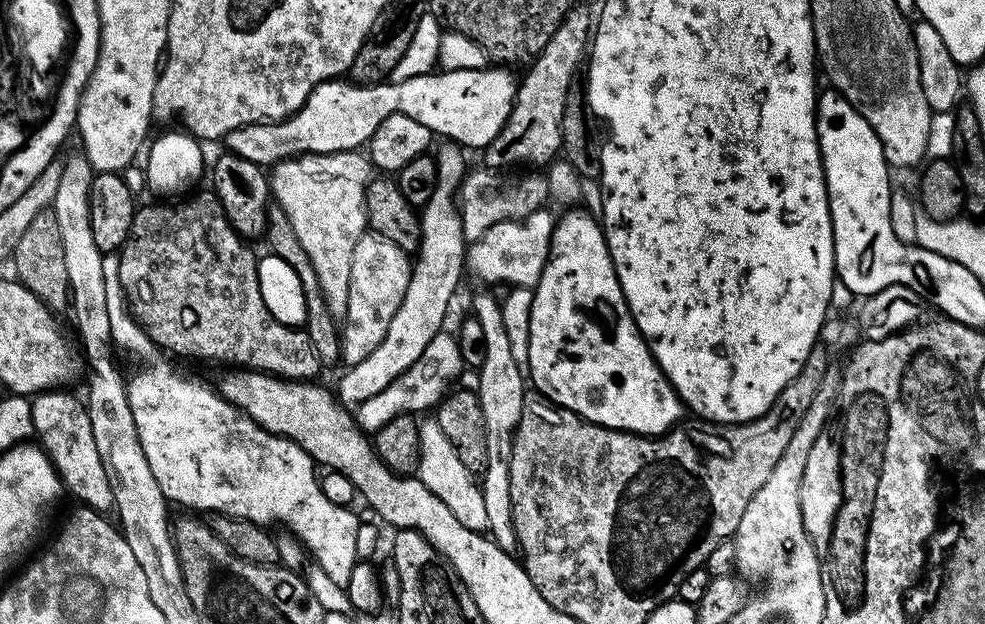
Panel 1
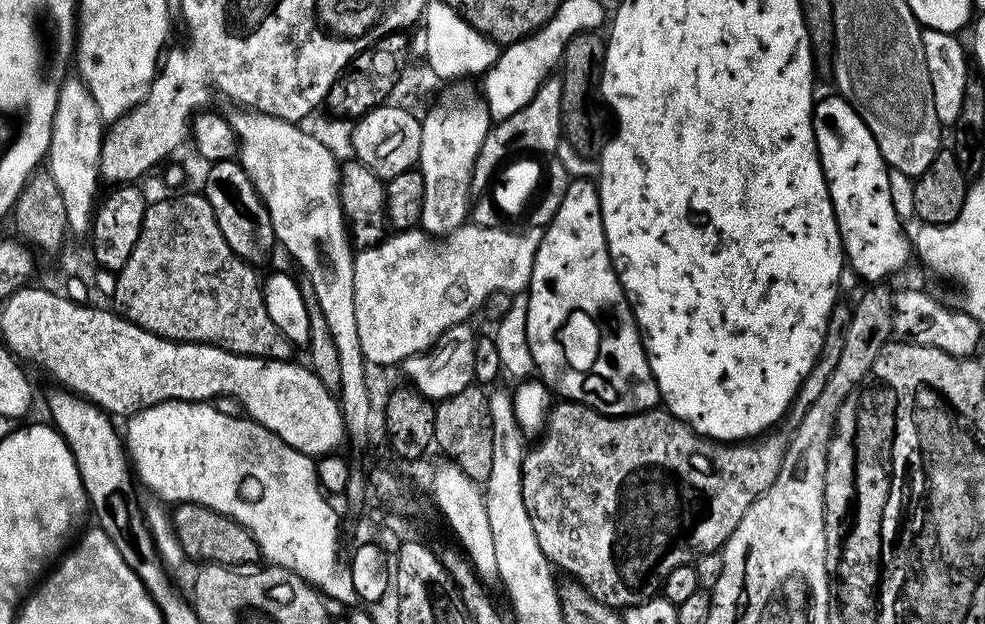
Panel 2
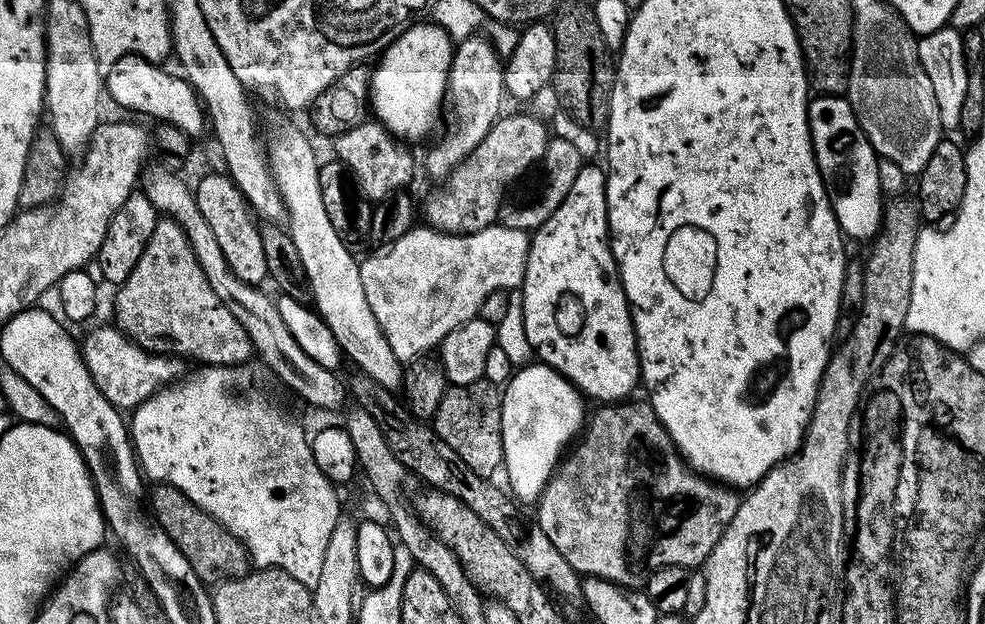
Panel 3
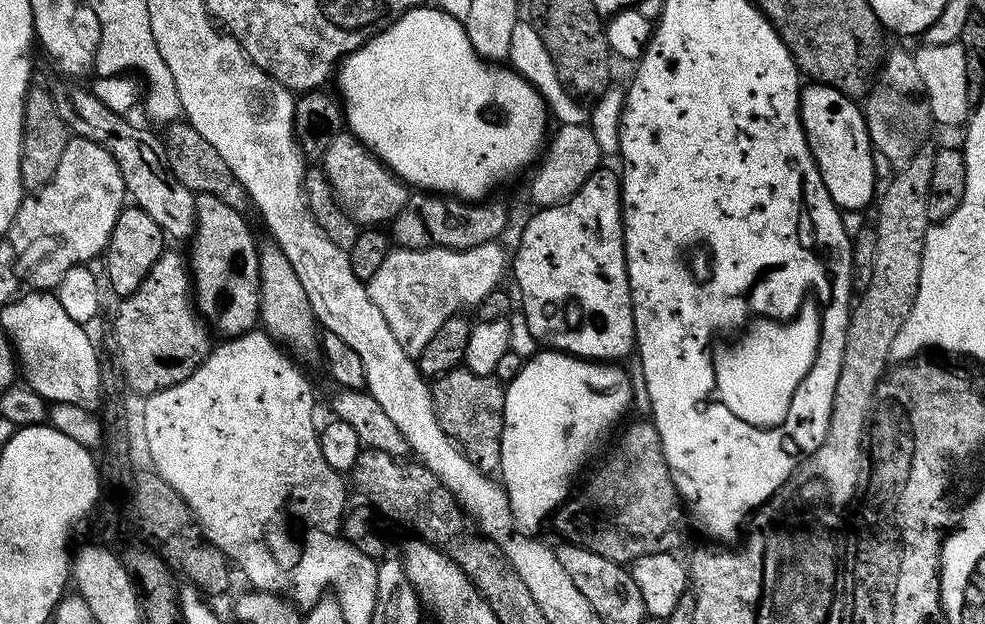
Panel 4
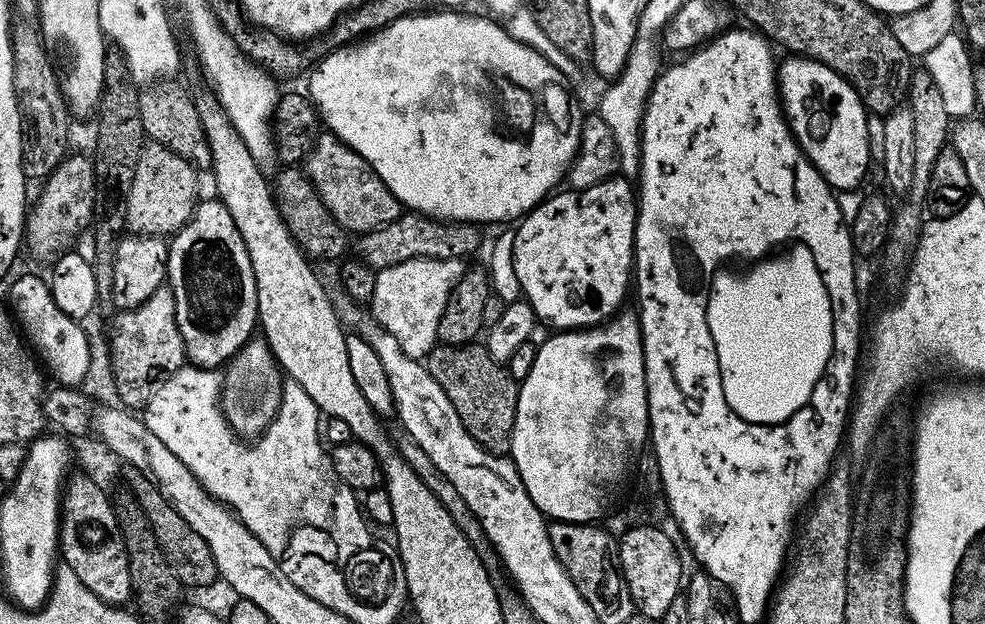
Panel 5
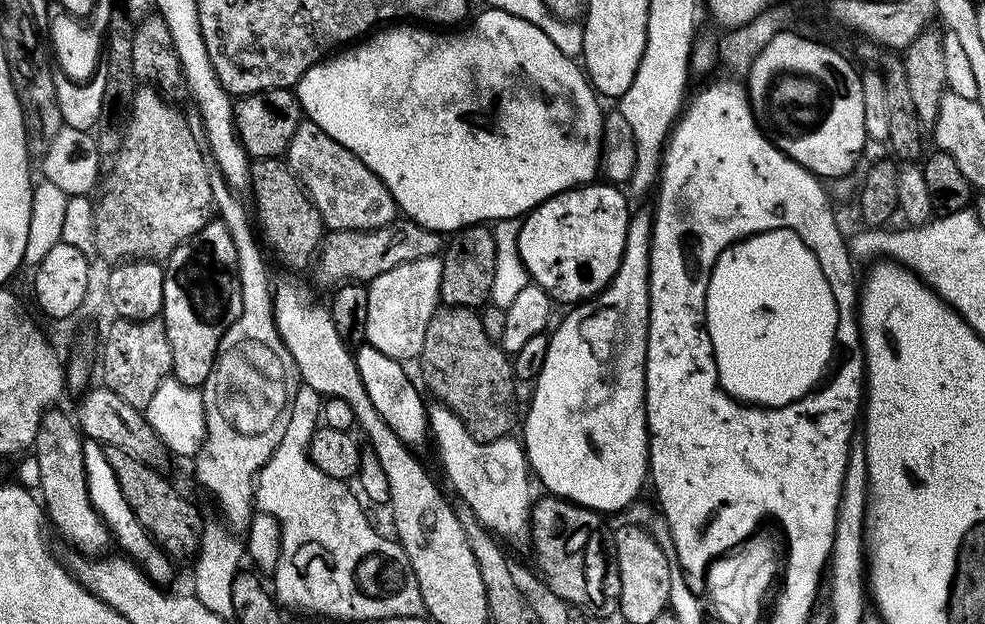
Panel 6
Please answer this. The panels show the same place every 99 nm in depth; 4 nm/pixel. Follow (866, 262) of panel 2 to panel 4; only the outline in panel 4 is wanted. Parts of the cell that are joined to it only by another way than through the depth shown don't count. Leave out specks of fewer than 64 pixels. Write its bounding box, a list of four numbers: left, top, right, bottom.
[800,82,878,213]

